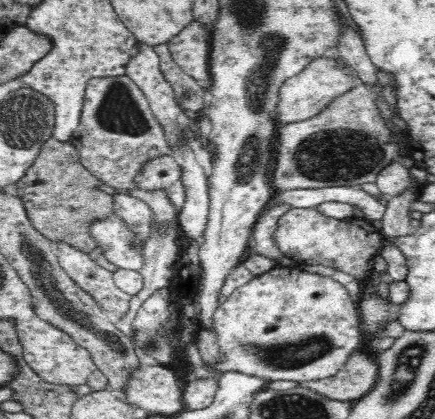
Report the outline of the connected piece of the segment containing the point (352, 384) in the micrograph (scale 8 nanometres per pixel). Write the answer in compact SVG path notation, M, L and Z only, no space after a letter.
M363 351L351 355L337 374L321 380L299 382L298 386L311 389L331 400L353 403L373 388L378 372L378 363L369 359Z

